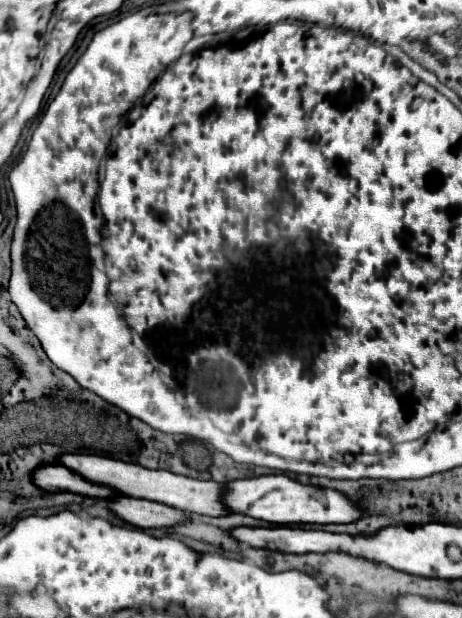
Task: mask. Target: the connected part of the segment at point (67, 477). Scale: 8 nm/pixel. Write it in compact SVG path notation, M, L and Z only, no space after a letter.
M44 464L36 474L32 474L32 484L46 490L46 492L74 492L90 498L112 498L116 496L114 490L108 490L106 486L98 486L92 482L86 482L82 476L76 476L68 468L60 464Z

